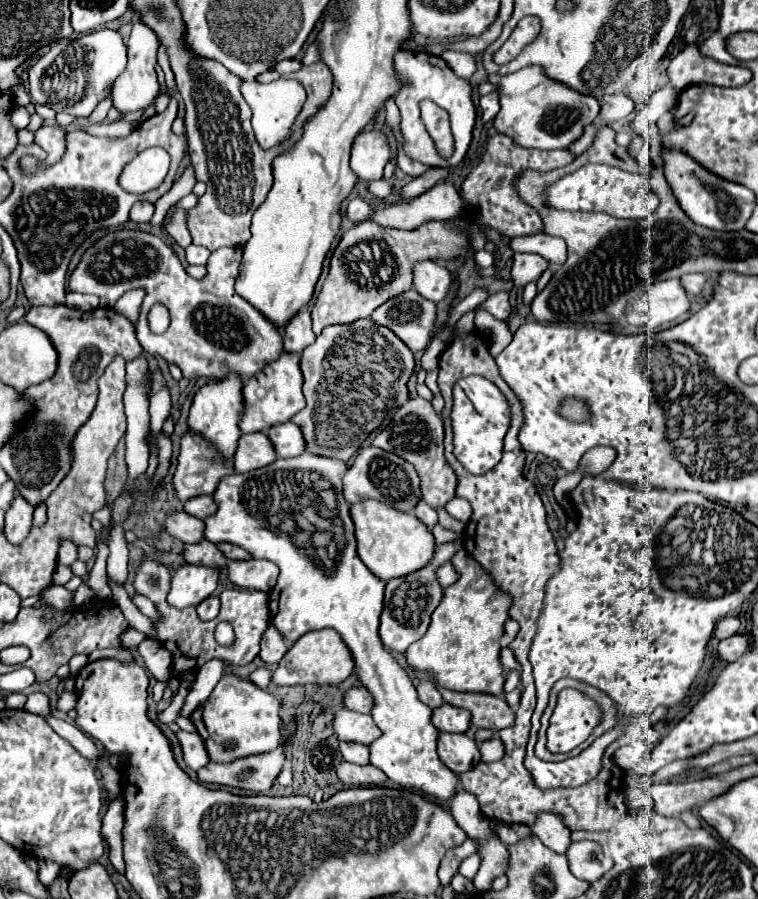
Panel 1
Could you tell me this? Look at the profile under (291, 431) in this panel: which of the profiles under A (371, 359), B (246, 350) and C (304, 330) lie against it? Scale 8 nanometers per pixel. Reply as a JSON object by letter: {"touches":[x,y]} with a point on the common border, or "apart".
{"A":{"touches":[302,433]},"B":"apart","C":"apart"}

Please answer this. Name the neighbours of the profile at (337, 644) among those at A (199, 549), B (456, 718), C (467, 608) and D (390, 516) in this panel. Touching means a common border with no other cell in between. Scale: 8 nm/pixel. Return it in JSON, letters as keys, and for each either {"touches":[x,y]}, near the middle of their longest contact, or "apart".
{"A":"apart","B":"apart","C":"apart","D":"apart"}

